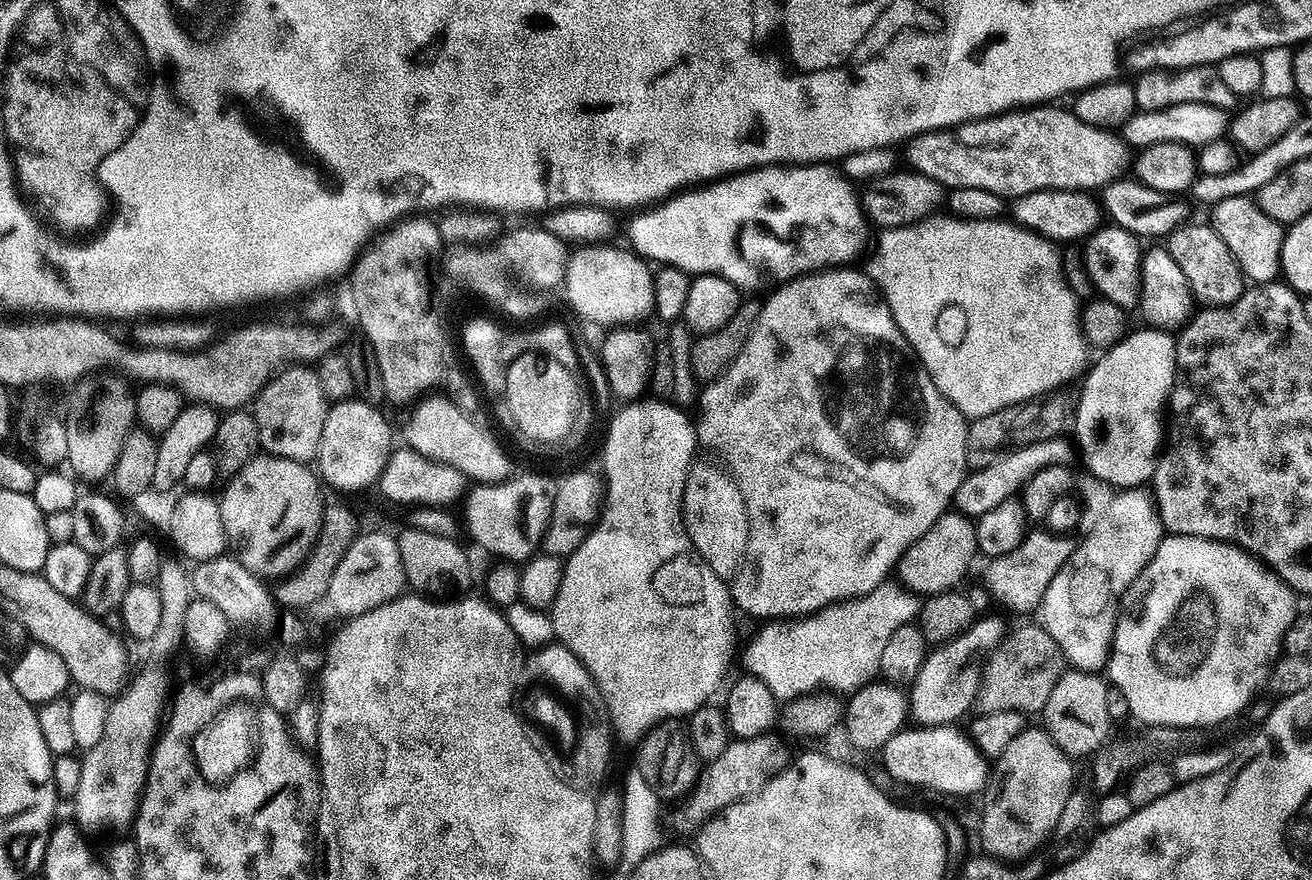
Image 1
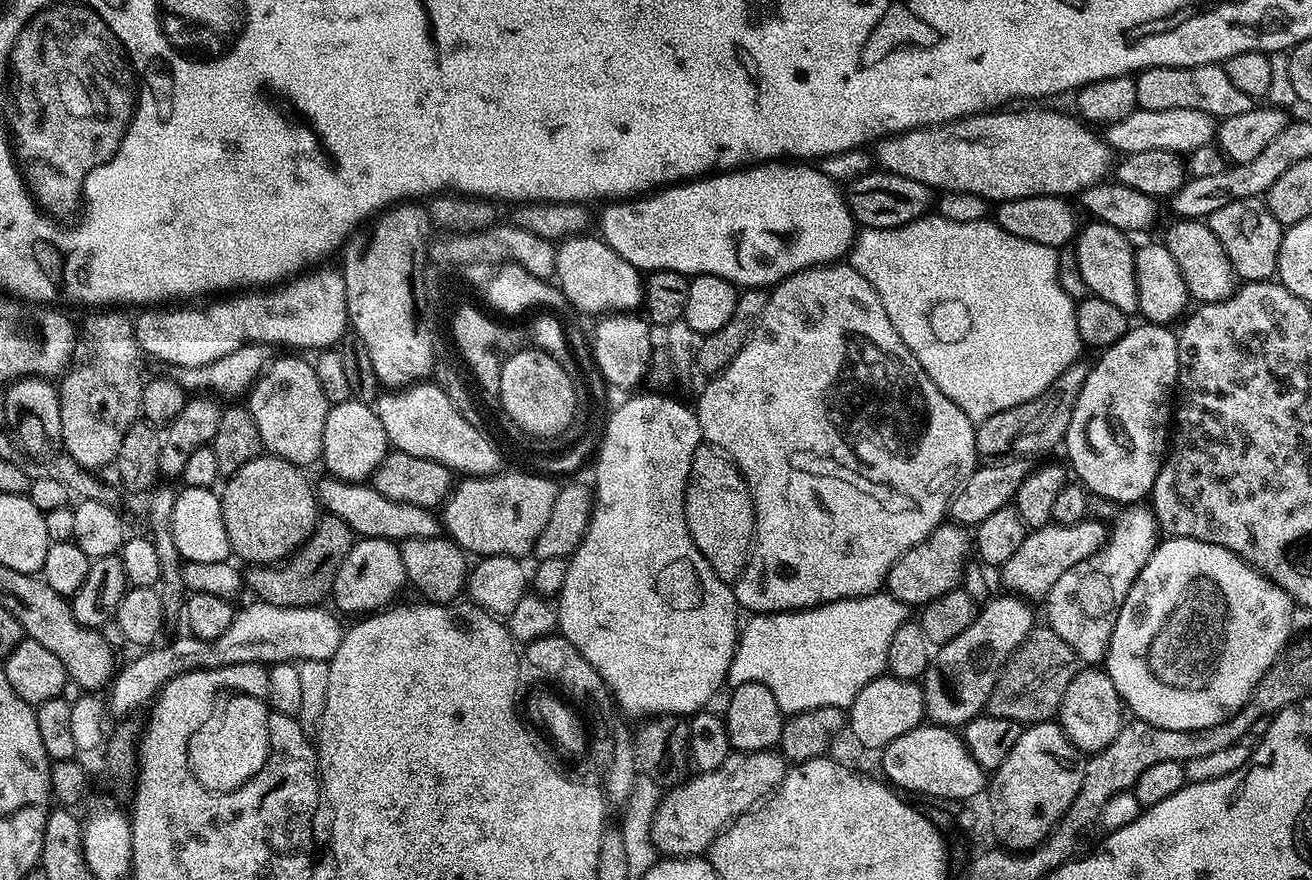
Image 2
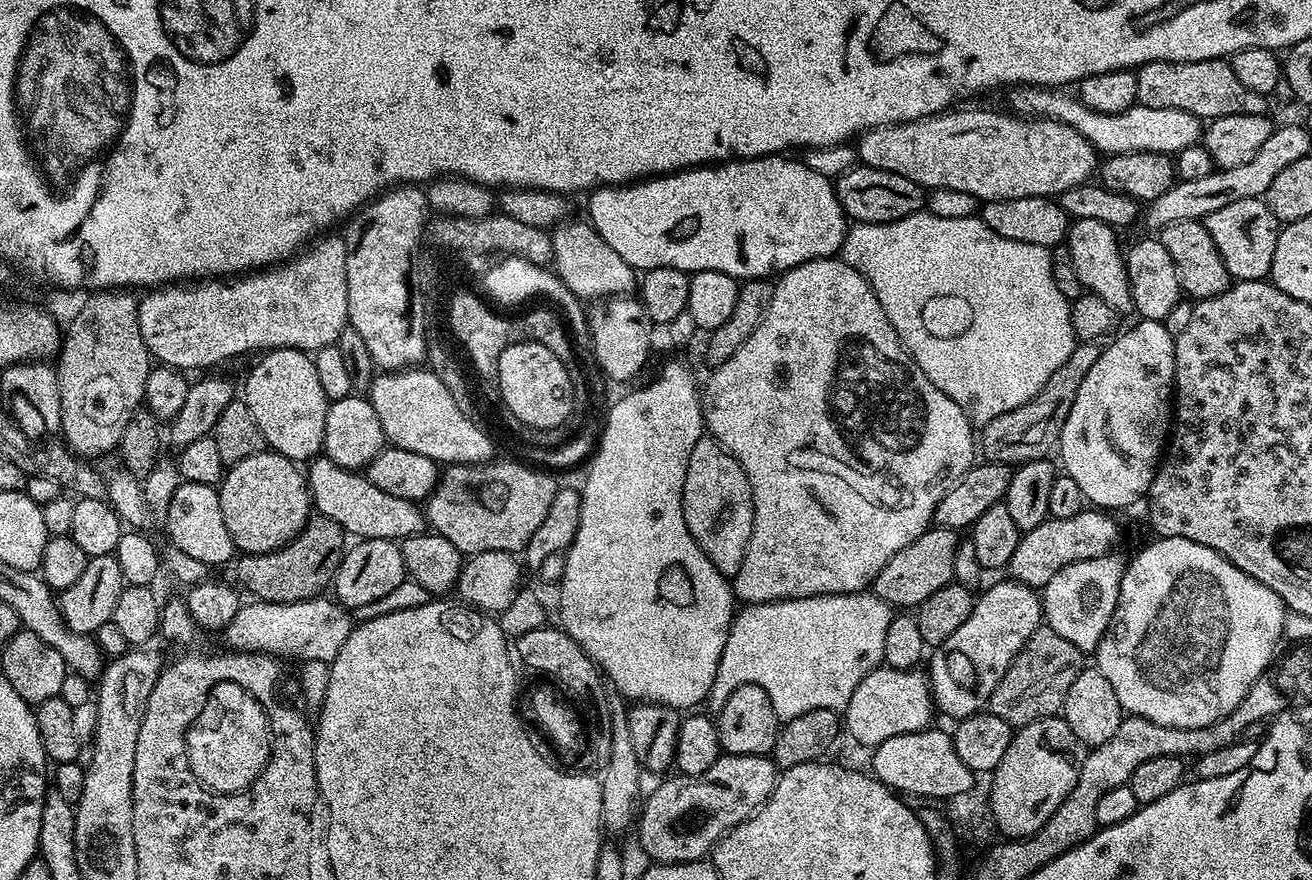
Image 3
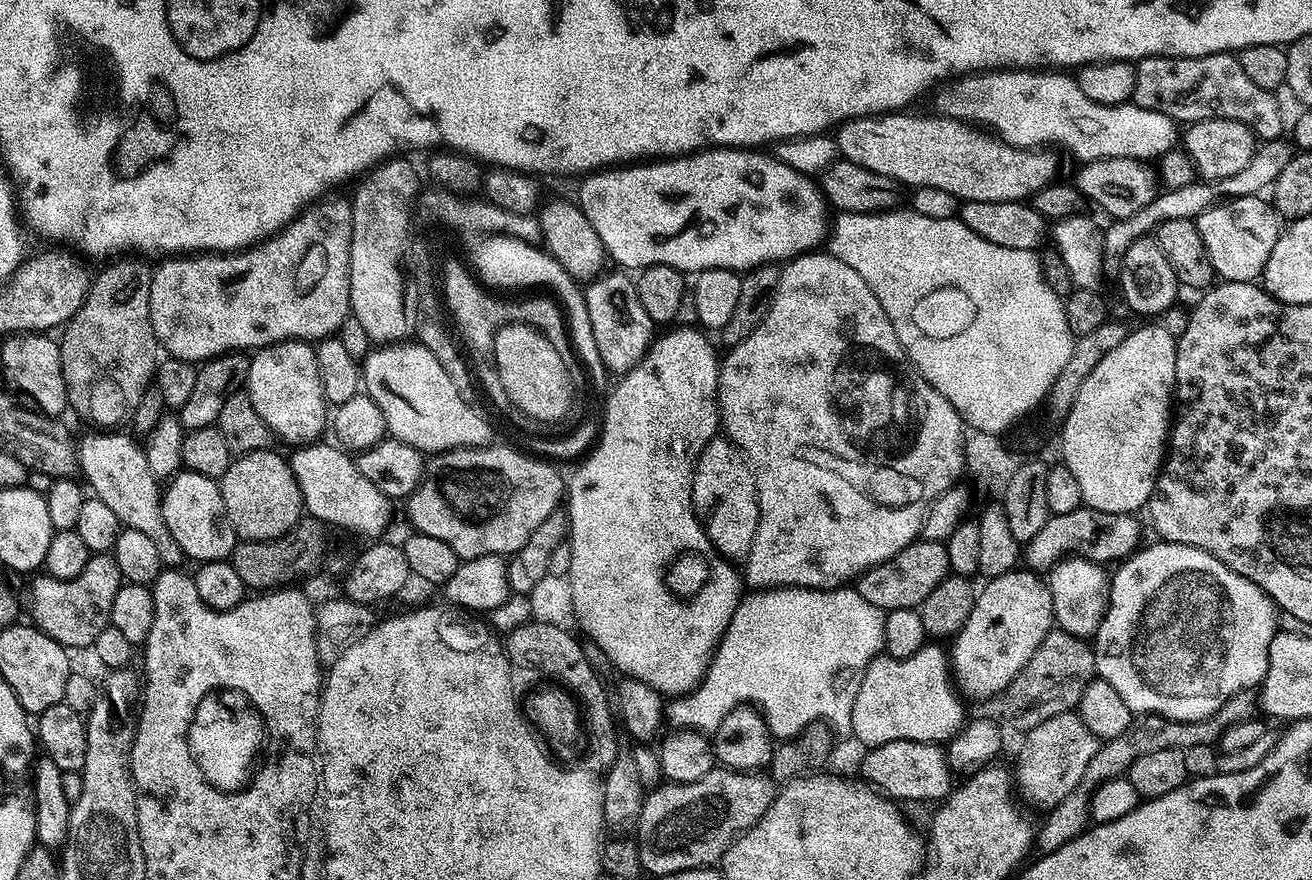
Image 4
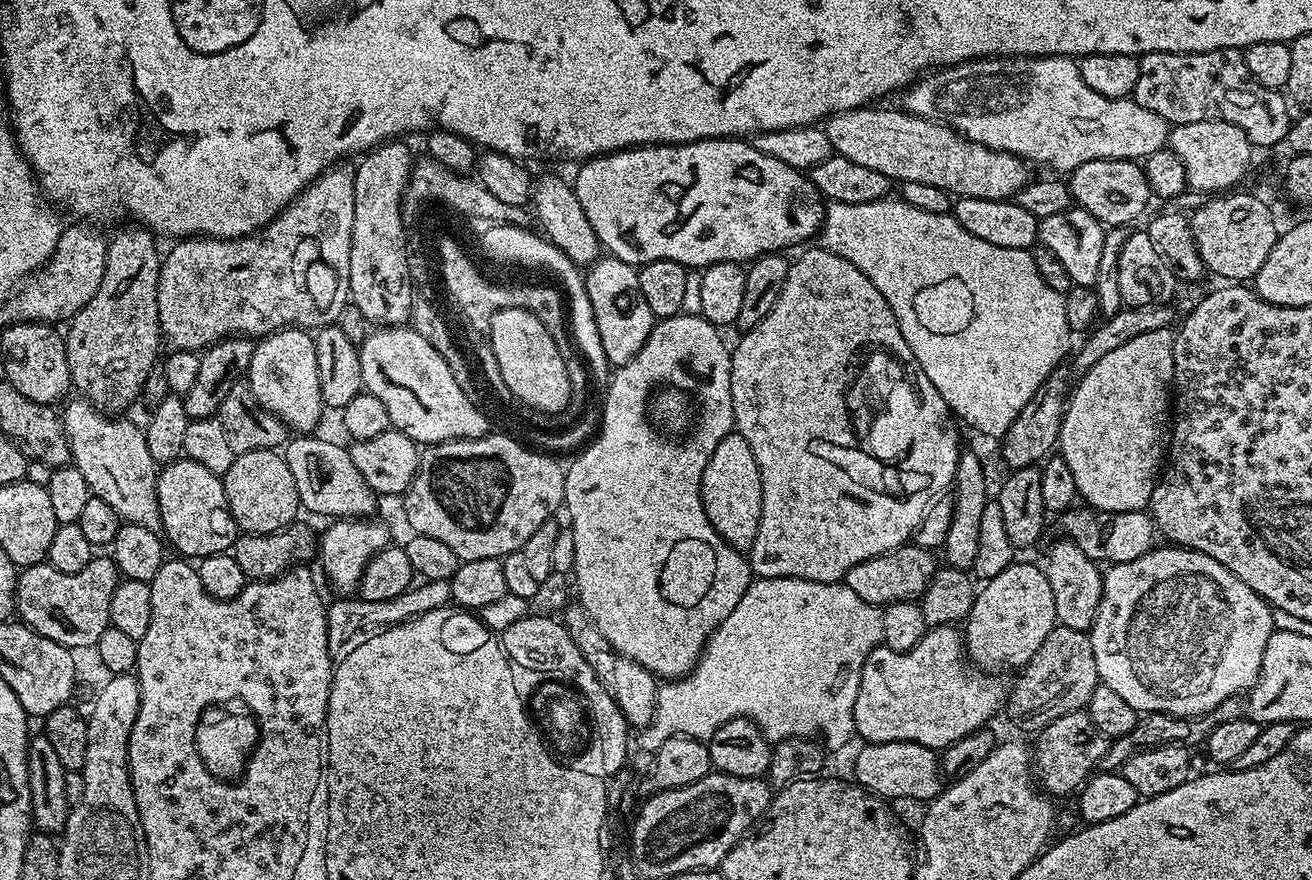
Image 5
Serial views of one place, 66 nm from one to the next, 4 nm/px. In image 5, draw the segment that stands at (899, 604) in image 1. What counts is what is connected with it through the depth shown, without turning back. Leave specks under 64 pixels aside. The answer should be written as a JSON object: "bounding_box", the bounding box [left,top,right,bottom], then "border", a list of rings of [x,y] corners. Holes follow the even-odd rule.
{"bounding_box":[638,578,884,753],"border":[[[756,578],[749,584],[746,594],[742,594],[742,602],[734,606],[734,610],[718,630],[708,640],[707,646],[704,647],[704,653],[700,655],[699,662],[695,668],[686,676],[678,680],[670,680],[661,683],[656,689],[656,709],[654,718],[649,722],[647,728],[639,729],[638,747],[642,750],[648,750],[656,753],[666,742],[666,738],[671,736],[689,736],[695,740],[707,742],[726,722],[730,722],[736,716],[747,716],[754,721],[762,730],[762,734],[770,742],[779,742],[788,740],[791,736],[815,737],[815,732],[820,732],[819,739],[822,741],[825,749],[831,750],[842,746],[842,742],[850,742],[856,736],[856,723],[854,722],[854,702],[858,698],[858,686],[862,678],[862,669],[866,658],[874,649],[881,647],[884,635],[882,634],[882,611],[877,605],[870,602],[862,602],[854,590],[850,590],[842,582],[827,584],[826,582],[810,582],[802,578]]]}

